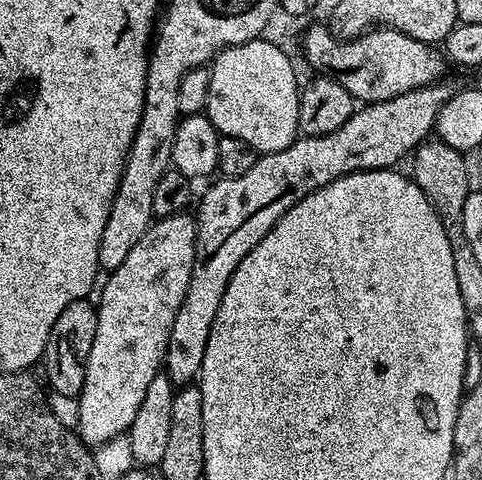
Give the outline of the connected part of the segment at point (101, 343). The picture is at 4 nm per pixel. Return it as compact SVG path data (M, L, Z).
M184 212L152 221L125 256L125 264L108 273L108 283L97 299L97 336L89 348L85 384L78 396L77 437L88 448L126 435L149 383L162 367L169 332L193 272L195 218L189 215Z

